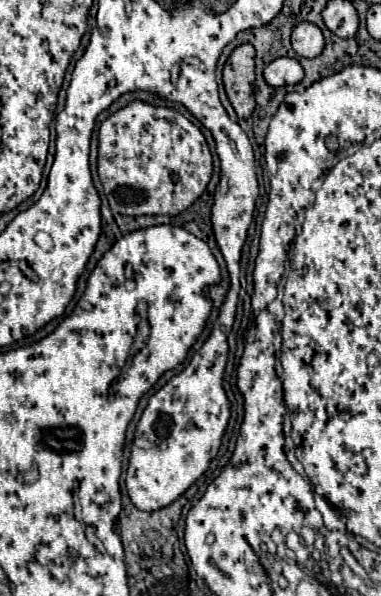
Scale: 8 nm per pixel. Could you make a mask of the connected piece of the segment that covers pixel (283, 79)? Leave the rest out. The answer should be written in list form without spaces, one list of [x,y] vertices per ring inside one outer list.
[[[280,57],[266,65],[264,79],[270,87],[284,87],[284,85],[296,85],[304,79],[304,69],[296,59]]]

